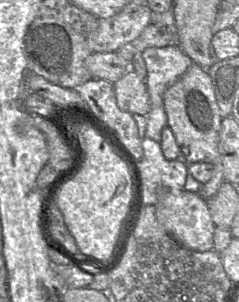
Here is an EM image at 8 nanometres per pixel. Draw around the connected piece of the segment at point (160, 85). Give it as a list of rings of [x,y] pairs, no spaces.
[[[178,45],[149,47],[142,56],[147,69],[145,83],[150,98],[145,135],[160,143],[162,129],[168,126],[163,94],[193,62]]]

